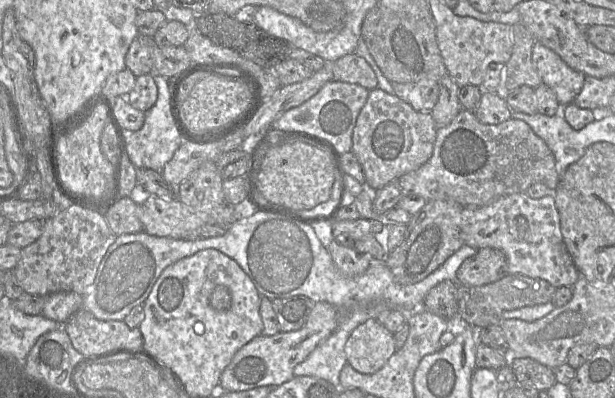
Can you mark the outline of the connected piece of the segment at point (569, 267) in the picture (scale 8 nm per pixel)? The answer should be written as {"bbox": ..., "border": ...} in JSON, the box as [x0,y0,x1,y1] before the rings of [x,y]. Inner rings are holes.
{"bbox":[460,192,580,288],"border":[[[526,192],[514,193],[484,206],[463,208],[460,232],[465,245],[477,250],[491,247],[502,251],[510,274],[540,278],[555,288],[572,287],[580,275],[564,244],[553,194],[534,199]]]}

